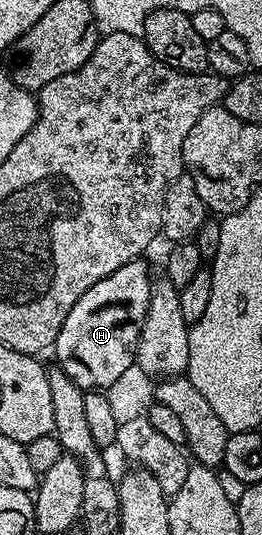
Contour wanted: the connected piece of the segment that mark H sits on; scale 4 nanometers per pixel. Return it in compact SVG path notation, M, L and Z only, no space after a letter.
M136 259L125 263L125 267L117 267L113 275L105 275L77 303L73 303L73 311L65 315L65 323L61 323L59 334L53 346L53 354L57 360L57 367L77 383L77 387L84 391L106 391L110 385L128 368L135 364L135 348L139 346L139 328L143 325L145 315L149 311L149 299L153 277L147 274L146 260Z

